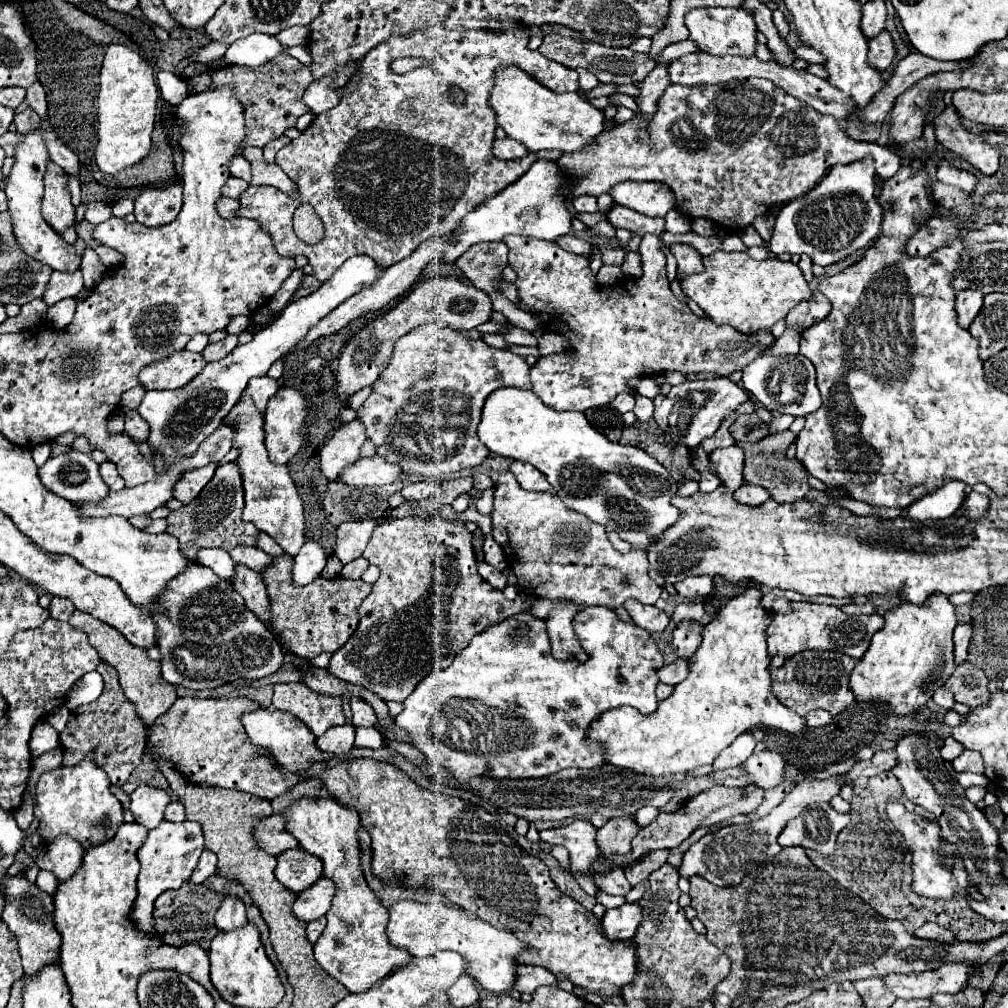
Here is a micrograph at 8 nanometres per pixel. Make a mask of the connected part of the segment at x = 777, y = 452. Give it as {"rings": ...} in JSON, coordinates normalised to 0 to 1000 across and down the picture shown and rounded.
{"rings":[[[774,428],[774,430],[760,432],[756,438],[732,441],[740,451],[738,477],[760,483],[764,487],[766,495],[772,497],[772,499],[788,499],[788,497],[796,495],[800,491],[800,487],[804,485],[804,481],[800,477],[800,465],[792,457],[782,457],[780,455],[780,445],[788,436],[790,436],[788,430]]]}

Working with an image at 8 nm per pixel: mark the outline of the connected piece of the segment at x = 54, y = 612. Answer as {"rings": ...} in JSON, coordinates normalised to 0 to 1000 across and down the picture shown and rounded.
{"rings":[[[54,592],[50,598],[50,612],[58,614],[58,616],[67,616],[73,608],[73,600],[69,596],[65,596],[65,592]]]}

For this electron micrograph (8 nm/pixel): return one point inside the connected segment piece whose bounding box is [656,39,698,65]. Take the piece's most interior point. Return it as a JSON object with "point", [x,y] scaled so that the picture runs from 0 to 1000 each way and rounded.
{"point":[669,50]}

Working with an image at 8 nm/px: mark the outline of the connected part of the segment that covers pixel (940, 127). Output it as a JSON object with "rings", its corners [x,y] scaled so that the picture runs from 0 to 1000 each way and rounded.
{"rings":[[[938,106],[929,116],[929,138],[960,162],[964,162],[972,172],[984,174],[990,170],[992,152],[976,142],[974,136],[966,136],[958,128],[954,128],[952,116],[946,106]]]}

